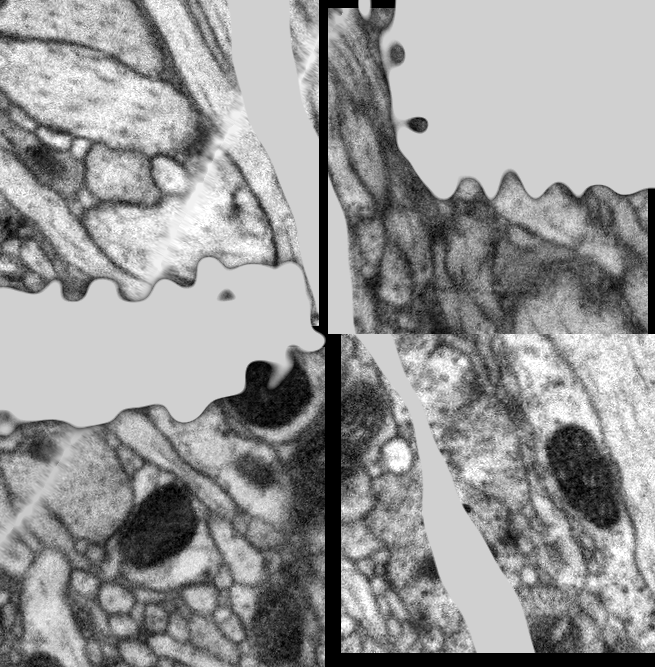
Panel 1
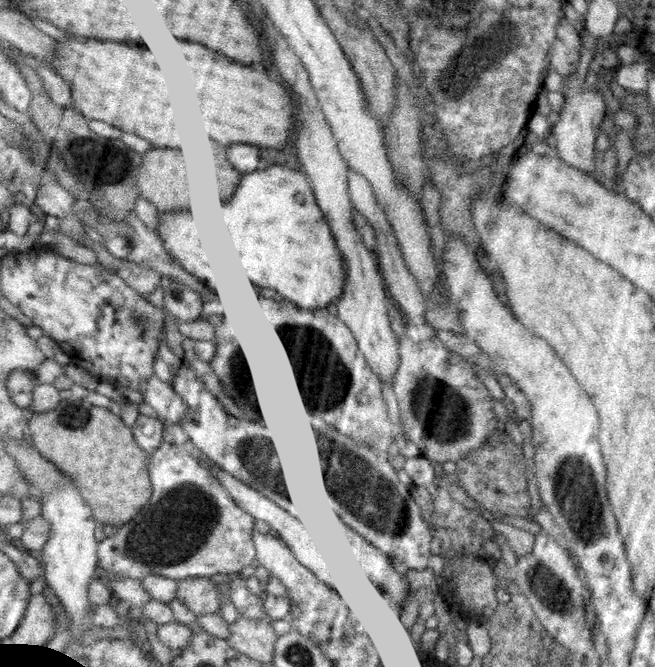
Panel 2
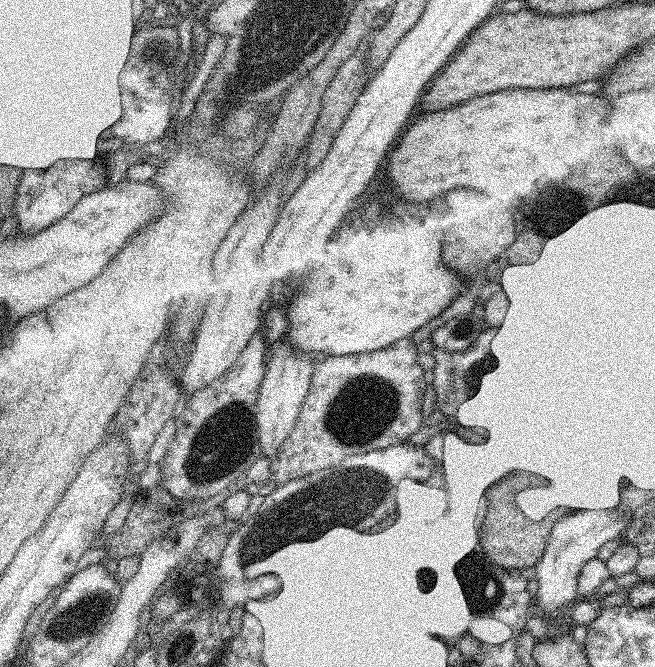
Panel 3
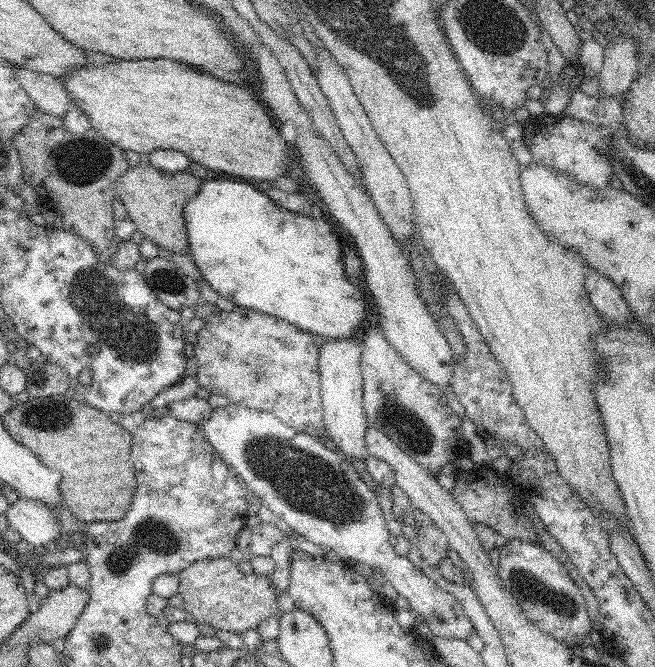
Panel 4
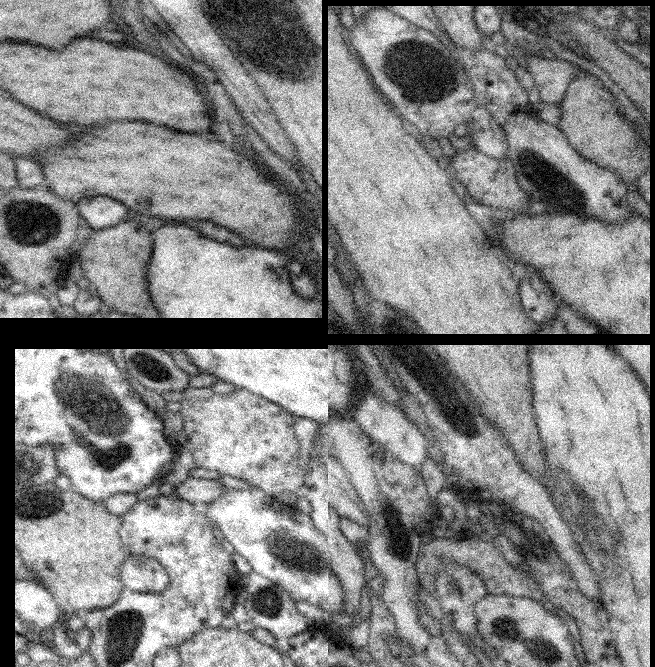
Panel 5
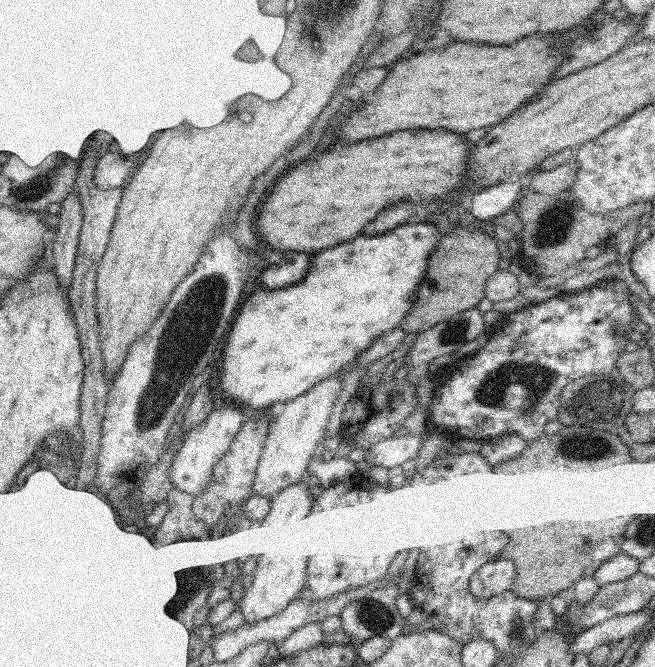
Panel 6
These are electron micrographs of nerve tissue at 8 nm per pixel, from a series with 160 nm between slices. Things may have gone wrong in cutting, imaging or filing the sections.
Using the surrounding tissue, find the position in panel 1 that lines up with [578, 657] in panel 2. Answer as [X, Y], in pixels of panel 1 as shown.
[595, 630]

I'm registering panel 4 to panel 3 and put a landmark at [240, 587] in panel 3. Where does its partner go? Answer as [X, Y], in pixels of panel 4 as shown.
[370, 549]

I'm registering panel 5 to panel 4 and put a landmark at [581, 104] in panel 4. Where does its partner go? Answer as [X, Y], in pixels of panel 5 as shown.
[512, 142]

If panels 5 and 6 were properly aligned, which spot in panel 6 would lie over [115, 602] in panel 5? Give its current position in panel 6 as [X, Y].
[527, 597]

